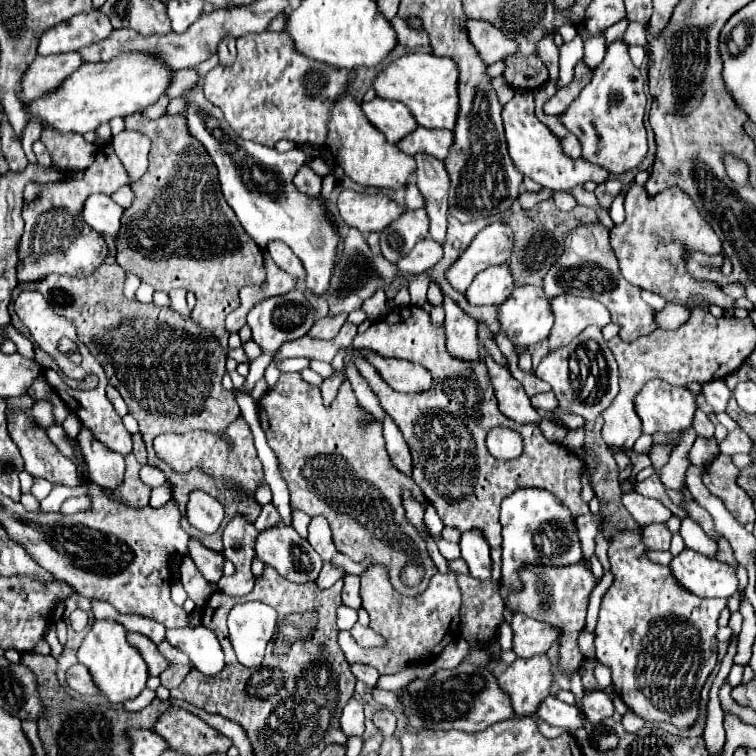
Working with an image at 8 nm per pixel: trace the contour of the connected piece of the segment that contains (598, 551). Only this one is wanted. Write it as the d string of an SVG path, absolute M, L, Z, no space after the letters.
M597 533L597 547L595 547L595 555L599 559L601 565L603 566L604 571L610 570L610 563L608 560L608 548L609 543L605 539L605 533Z

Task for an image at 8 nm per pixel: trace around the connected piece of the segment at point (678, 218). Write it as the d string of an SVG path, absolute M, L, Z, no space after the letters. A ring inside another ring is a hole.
M633 183L625 195L625 213L625 221L611 229L611 247L619 261L621 275L631 285L651 291L667 303L685 303L689 309L699 301L719 305L721 309L731 309L735 305L735 299L717 283L699 281L687 271L687 259L691 253L701 251L707 255L719 255L723 253L723 243L683 189L669 187L657 195L649 195L643 185Z

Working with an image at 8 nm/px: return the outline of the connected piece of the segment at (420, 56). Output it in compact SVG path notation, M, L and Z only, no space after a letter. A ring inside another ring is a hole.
M415 51L385 67L375 83L377 97L405 103L415 115L417 123L431 129L455 129L459 115L459 67L449 57L433 55L431 51Z

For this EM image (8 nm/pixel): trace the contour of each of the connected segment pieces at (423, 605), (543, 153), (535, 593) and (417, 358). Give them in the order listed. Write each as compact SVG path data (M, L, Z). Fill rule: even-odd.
M376 565L362 574L360 595L363 609L371 617L369 627L385 637L385 645L365 649L357 645L349 631L341 631L339 645L349 663L367 663L375 667L381 675L393 675L415 663L431 661L443 651L447 634L453 637L459 635L461 591L457 587L457 579L453 573L451 575L435 573L423 593L407 597L391 585L389 571L383 565Z
M517 91L515 97L505 105L503 125L505 125L507 143L509 143L509 155L515 167L519 167L523 175L531 177L541 187L549 187L553 191L567 191L585 181L603 183L607 179L607 169L603 171L603 167L597 167L587 159L571 159L569 155L565 155L565 151L561 149L559 137L555 137L551 129L537 119L535 99L531 91Z
M571 565L571 567L527 567L521 571L521 581L523 581L523 589L519 593L509 595L507 607L511 611L519 611L559 627L561 629L561 637L559 637L561 639L561 669L565 669L567 673L579 669L583 663L583 657L577 647L577 633L585 625L589 593L597 585L597 579L583 565Z
M415 305L393 307L385 319L371 323L365 333L357 335L353 347L365 347L385 357L419 363L433 375L431 389L421 393L399 393L391 389L365 359L355 361L359 373L367 379L383 409L401 429L413 455L413 481L431 497L431 505L437 509L443 525L457 527L459 531L481 529L491 547L501 547L499 507L507 495L521 487L537 487L553 493L571 515L589 513L587 503L579 497L585 467L583 459L573 451L567 451L567 447L547 441L539 427L507 421L497 409L485 361L477 359L475 363L469 363L453 357L447 351L445 325L433 325L427 311ZM493 427L519 431L527 451L511 461L495 459L485 445L485 437Z

